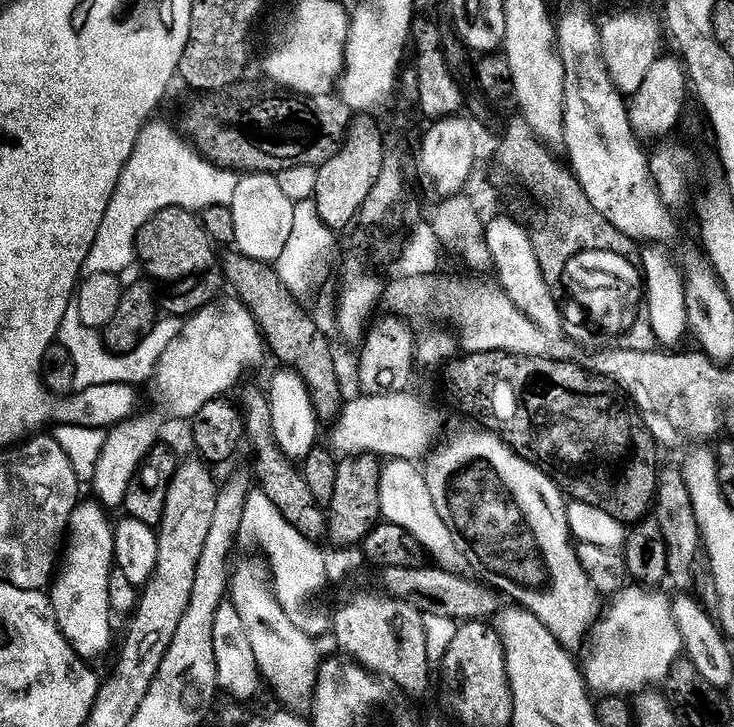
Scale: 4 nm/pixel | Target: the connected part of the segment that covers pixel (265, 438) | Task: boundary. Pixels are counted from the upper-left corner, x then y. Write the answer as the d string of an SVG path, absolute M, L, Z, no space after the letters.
M263 387L246 389L241 394L240 400L238 399L238 407L244 416L246 444L252 447L252 468L256 471L257 482L260 483L257 484L259 491L264 492L266 498L270 498L270 502L274 502L274 506L278 506L278 510L286 518L286 522L290 522L290 526L294 526L303 536L307 536L308 539L319 541L326 532L325 509L314 498L314 494L310 494L310 486L306 486L301 471L293 464L293 461L282 454L282 450L274 438L274 426L270 418L270 402L268 401L267 391Z

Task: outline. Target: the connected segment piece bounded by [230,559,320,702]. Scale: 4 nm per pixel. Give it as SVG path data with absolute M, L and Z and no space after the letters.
M260 559L244 560L230 572L230 603L246 626L246 638L250 638L250 650L254 650L256 668L263 681L272 686L275 694L284 702L305 698L316 685L320 657L313 637L298 629L290 621L275 593L267 582L268 568Z

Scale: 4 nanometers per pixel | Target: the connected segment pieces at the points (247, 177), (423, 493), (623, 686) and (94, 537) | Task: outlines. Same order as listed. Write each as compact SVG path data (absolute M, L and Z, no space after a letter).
M258 172L241 175L234 186L232 195L232 244L235 251L246 254L246 258L273 263L284 243L292 234L294 203L274 184L260 185L262 176Z
M389 459L383 463L379 474L379 508L385 521L398 525L412 534L437 567L455 571L465 565L464 555L454 545L450 530L434 507L434 500L426 487L424 473L413 461Z
M627 586L607 601L591 631L588 653L584 656L584 662L582 660L584 682L593 693L596 691L596 694L605 696L624 696L628 692L636 694L649 686L659 685L670 666L681 655L680 634L671 614L672 601L669 594L660 591L664 590L653 590L648 586Z
M90 502L77 503L70 514L62 563L50 584L60 633L80 658L102 655L112 640L113 611L108 605L108 587L110 574L114 571L114 524L111 519L108 521L109 513L99 503Z

